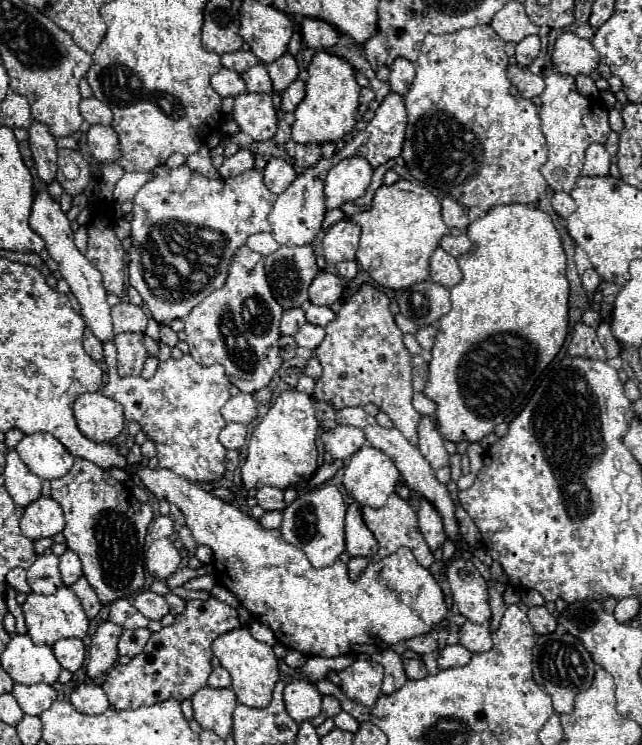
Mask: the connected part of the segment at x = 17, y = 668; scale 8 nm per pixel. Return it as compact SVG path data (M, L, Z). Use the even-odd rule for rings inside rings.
M13 635L1 655L1 665L15 683L23 685L53 685L61 673L61 665L57 663L51 647L35 645L29 635Z

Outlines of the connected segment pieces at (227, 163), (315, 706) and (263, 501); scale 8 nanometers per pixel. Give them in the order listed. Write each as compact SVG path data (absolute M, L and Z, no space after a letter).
M239 149L235 155L231 155L223 161L223 165L219 167L219 173L223 179L237 177L237 175L253 169L253 159L255 159L255 155L249 149Z
M295 679L295 681L287 683L283 699L285 699L287 713L297 723L313 719L321 713L321 695L319 695L315 683L307 681L307 679Z
M263 487L255 495L257 505L263 507L265 511L285 511L285 501L283 501L283 491L275 487Z

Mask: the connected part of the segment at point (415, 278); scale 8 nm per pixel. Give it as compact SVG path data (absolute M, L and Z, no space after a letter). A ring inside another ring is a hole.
M399 179L393 185L381 185L373 197L373 207L353 215L361 225L357 263L387 289L407 289L413 283L429 279L429 257L439 241L449 233L441 219L441 203L421 185Z

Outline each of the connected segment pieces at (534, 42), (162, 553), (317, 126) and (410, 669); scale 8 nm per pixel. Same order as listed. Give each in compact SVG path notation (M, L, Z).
M529 35L525 37L517 49L515 49L515 59L517 59L517 65L519 67L529 67L533 59L537 59L541 51L541 45L539 45L539 37L537 35Z
M157 539L149 545L147 551L147 571L155 579L167 579L179 569L181 557L175 545L169 539Z
M317 51L307 67L309 79L305 83L305 97L295 109L295 125L293 125L293 141L295 143L327 143L339 141L356 125L355 115L359 107L359 91L361 87L355 81L355 69L339 55Z
M411 657L411 659L403 659L403 667L409 679L423 679L427 677L427 669L421 661L421 657Z

